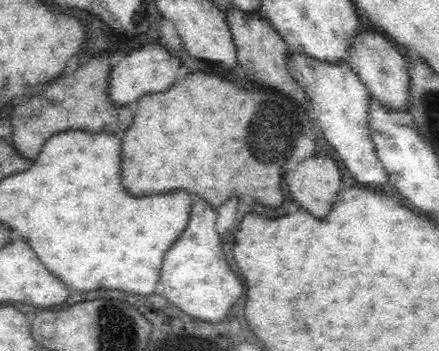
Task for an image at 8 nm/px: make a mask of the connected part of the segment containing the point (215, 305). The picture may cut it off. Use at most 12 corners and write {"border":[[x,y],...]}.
{"border":[[200,198],[161,256],[162,296],[214,322],[242,294]]}

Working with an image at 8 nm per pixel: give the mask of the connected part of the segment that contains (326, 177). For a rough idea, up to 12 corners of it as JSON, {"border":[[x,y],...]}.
{"border":[[311,155],[283,172],[299,208],[328,214],[342,186],[336,161]]}

